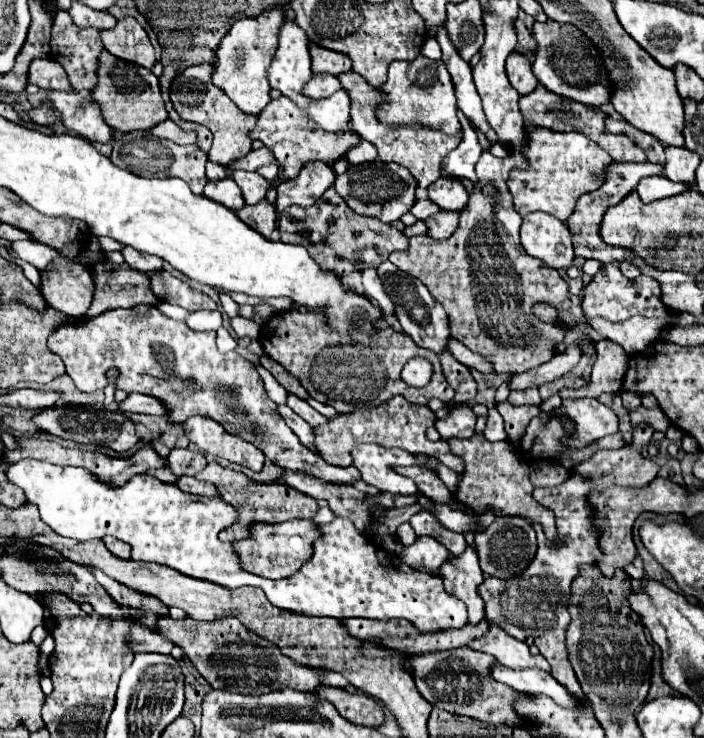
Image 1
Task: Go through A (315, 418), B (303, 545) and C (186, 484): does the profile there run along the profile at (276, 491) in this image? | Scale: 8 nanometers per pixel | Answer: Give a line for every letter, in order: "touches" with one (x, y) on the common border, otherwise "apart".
A: apart
B: touches (270, 523)
C: touches (209, 481)

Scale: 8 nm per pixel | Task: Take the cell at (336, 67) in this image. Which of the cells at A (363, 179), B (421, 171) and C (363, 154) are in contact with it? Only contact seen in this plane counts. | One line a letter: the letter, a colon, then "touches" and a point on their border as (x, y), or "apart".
A: apart
B: touches (344, 73)
C: apart

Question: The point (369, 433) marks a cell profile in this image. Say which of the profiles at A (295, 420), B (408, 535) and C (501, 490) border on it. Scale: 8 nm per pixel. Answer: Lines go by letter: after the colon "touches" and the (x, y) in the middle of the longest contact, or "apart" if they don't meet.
A: touches (312, 440)
B: apart
C: touches (456, 455)

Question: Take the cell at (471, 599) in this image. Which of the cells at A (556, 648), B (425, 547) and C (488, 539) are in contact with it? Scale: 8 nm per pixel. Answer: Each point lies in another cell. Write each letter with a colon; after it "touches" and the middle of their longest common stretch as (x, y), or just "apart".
A: touches (481, 597)
B: touches (443, 562)
C: touches (479, 564)

